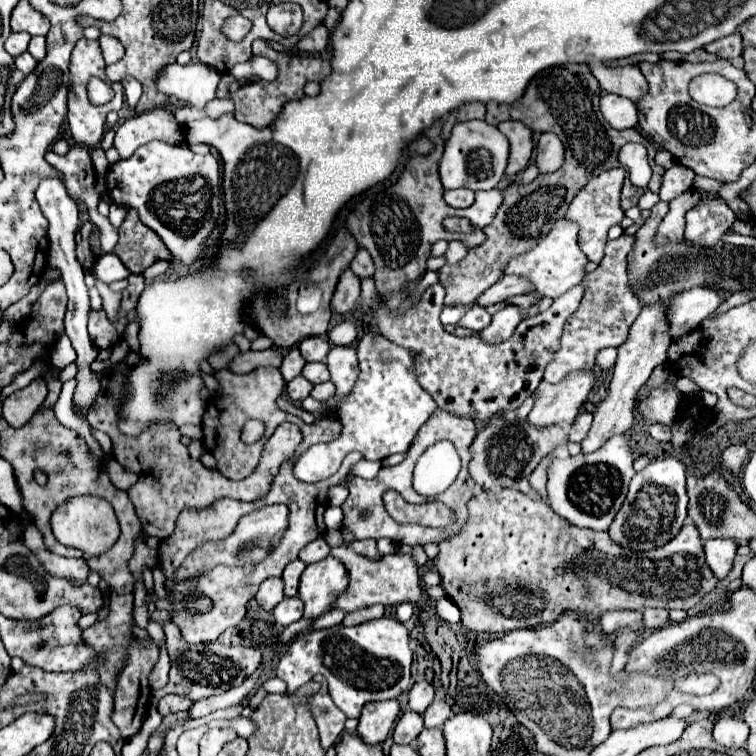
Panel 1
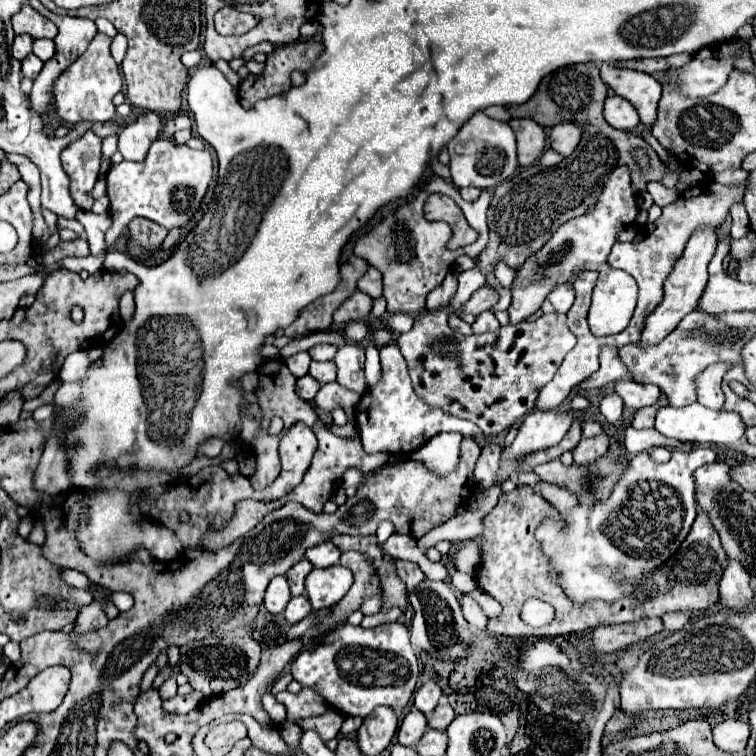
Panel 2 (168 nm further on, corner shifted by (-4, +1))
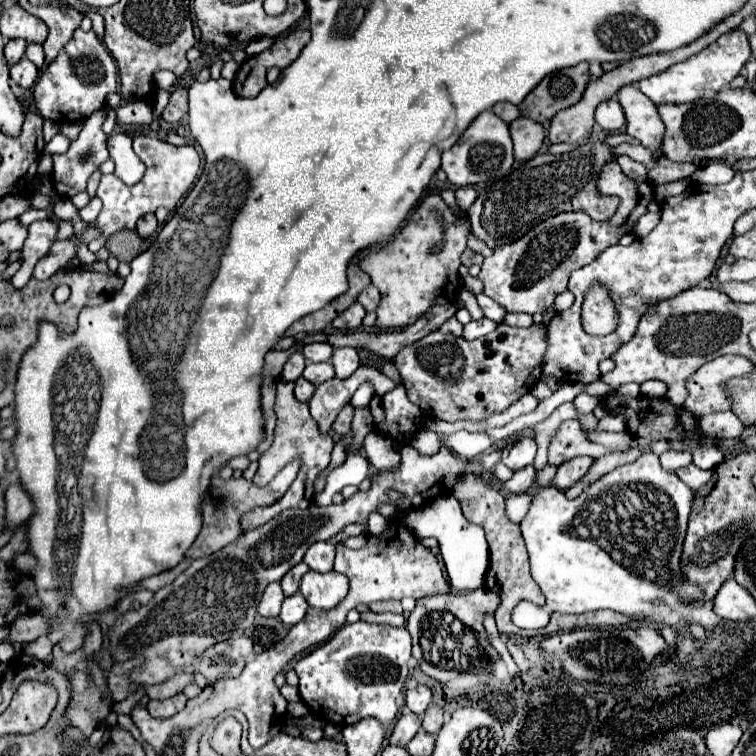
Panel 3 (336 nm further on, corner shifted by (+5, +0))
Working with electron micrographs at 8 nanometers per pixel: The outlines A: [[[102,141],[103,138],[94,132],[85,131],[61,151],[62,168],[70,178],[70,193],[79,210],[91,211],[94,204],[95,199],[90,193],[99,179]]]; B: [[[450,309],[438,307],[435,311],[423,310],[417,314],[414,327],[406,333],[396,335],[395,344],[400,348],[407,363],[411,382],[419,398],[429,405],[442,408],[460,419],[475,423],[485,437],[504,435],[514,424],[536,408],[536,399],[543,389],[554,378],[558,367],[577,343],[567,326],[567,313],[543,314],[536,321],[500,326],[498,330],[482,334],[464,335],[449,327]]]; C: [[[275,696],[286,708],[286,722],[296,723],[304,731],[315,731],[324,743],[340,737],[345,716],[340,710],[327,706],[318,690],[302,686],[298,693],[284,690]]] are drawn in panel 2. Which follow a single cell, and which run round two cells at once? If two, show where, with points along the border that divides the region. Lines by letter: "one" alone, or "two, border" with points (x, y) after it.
A: one
B: one
C: two, border (327, 706), (321, 714), (302, 719), (297, 724)

